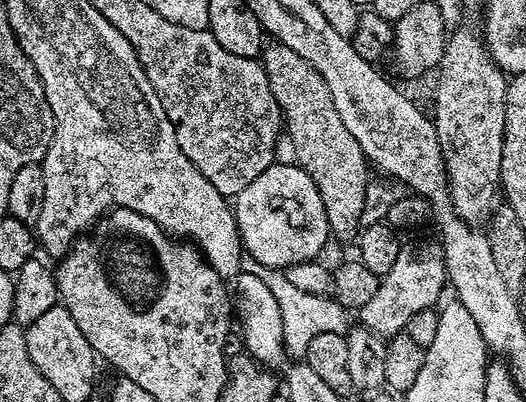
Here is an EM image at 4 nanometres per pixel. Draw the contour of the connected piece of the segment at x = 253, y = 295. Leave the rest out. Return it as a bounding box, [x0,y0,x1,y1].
[234,270,322,385]

